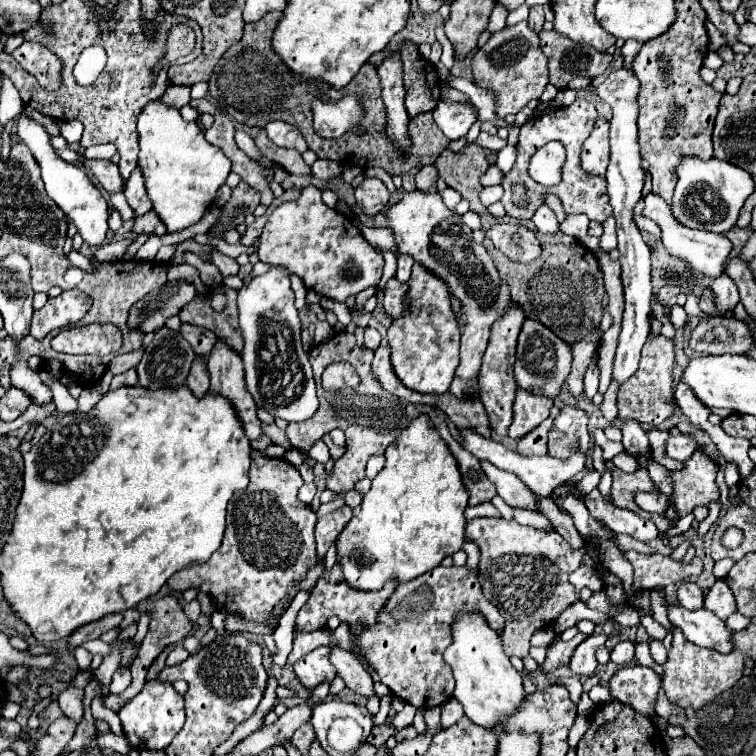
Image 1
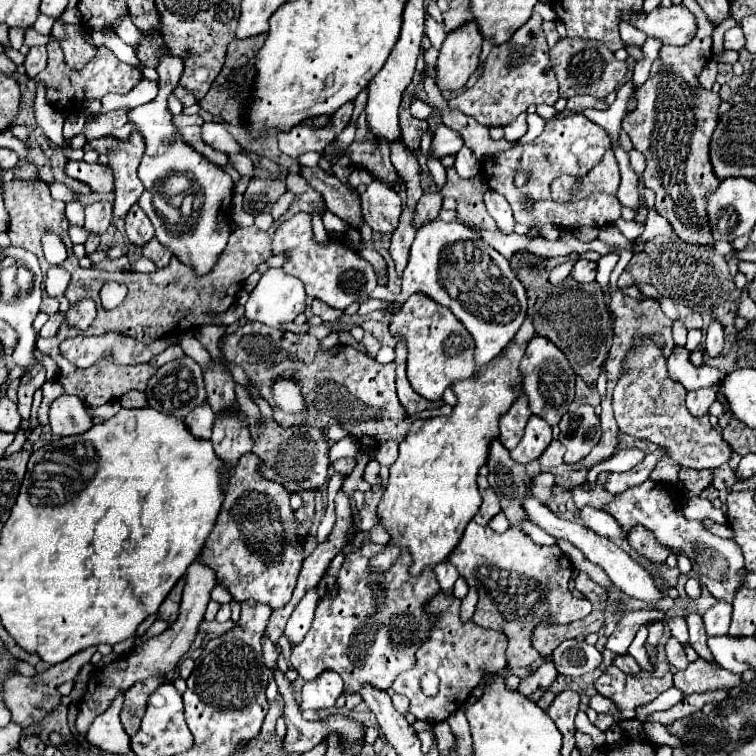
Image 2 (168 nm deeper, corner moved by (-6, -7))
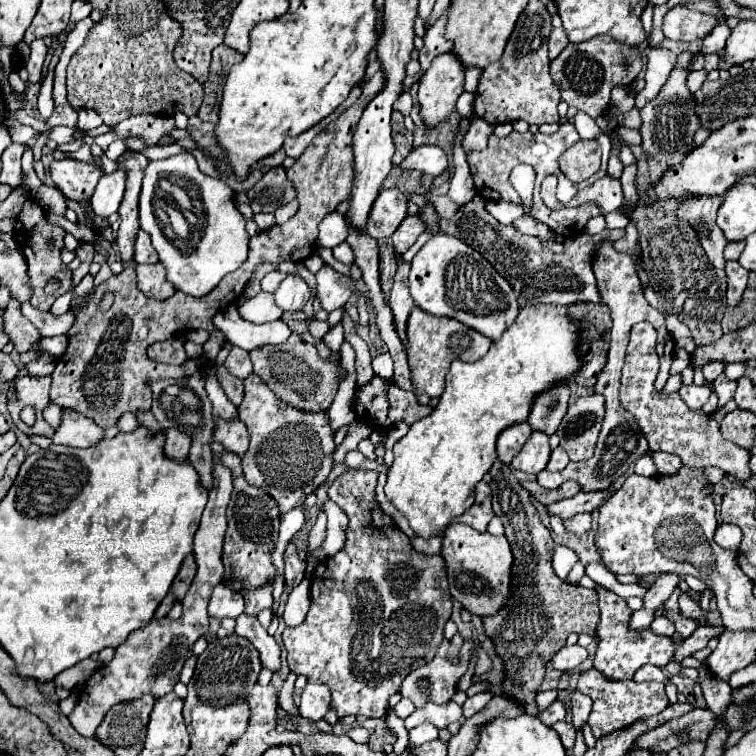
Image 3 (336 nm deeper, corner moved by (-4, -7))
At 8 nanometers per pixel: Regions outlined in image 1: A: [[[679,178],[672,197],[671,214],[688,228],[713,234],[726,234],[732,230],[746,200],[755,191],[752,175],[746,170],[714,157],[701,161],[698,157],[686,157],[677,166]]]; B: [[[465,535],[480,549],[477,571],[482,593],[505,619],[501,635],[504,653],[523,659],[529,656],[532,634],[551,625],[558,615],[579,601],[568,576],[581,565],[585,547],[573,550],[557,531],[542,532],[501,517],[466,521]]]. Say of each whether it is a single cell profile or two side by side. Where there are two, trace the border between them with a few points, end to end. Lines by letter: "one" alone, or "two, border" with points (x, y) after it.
A: one
B: one

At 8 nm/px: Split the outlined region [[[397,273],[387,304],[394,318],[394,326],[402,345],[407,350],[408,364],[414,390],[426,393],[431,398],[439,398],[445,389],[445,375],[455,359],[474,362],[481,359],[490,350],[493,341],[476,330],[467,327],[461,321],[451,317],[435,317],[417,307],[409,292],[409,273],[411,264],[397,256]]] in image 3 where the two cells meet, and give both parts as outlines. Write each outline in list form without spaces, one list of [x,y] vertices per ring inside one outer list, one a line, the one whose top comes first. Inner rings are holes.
[[[397,256],[397,273],[394,276],[394,284],[387,304],[390,306],[394,318],[394,326],[402,345],[407,349],[407,321],[412,310],[416,308],[416,303],[412,300],[409,292],[409,273],[411,264],[403,261],[401,256]]]
[[[416,306],[407,321],[407,358],[414,390],[439,398],[445,389],[445,375],[455,359],[474,362],[490,350],[493,341],[461,321],[451,317],[435,317]]]

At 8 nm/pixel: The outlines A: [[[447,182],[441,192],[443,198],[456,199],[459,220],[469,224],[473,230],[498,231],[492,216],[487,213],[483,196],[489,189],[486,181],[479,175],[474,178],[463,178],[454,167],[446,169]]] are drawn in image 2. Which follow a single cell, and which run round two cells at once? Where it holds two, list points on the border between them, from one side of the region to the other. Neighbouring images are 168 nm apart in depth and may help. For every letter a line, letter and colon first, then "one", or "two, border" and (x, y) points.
A: one

